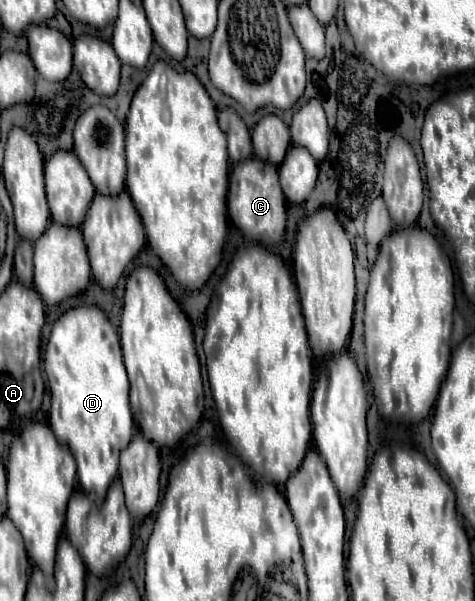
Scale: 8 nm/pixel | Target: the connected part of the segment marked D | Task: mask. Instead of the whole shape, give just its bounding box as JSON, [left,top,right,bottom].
[44,303,134,501]

